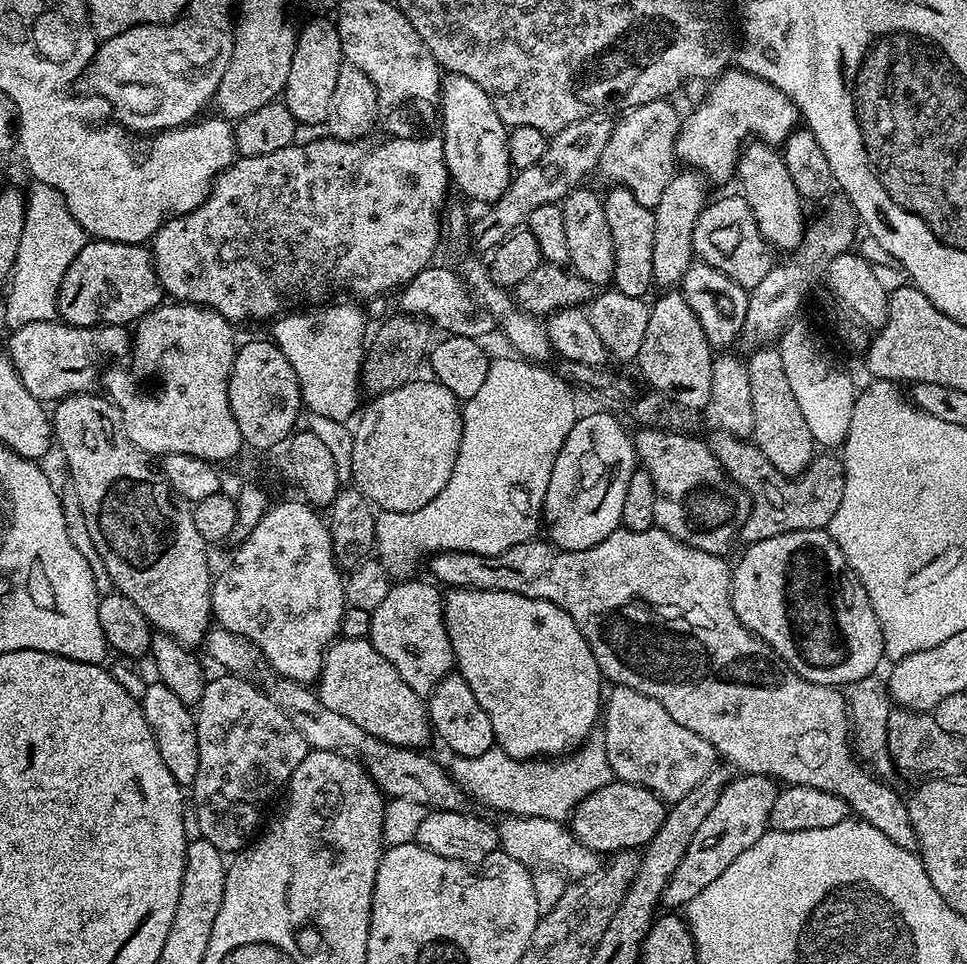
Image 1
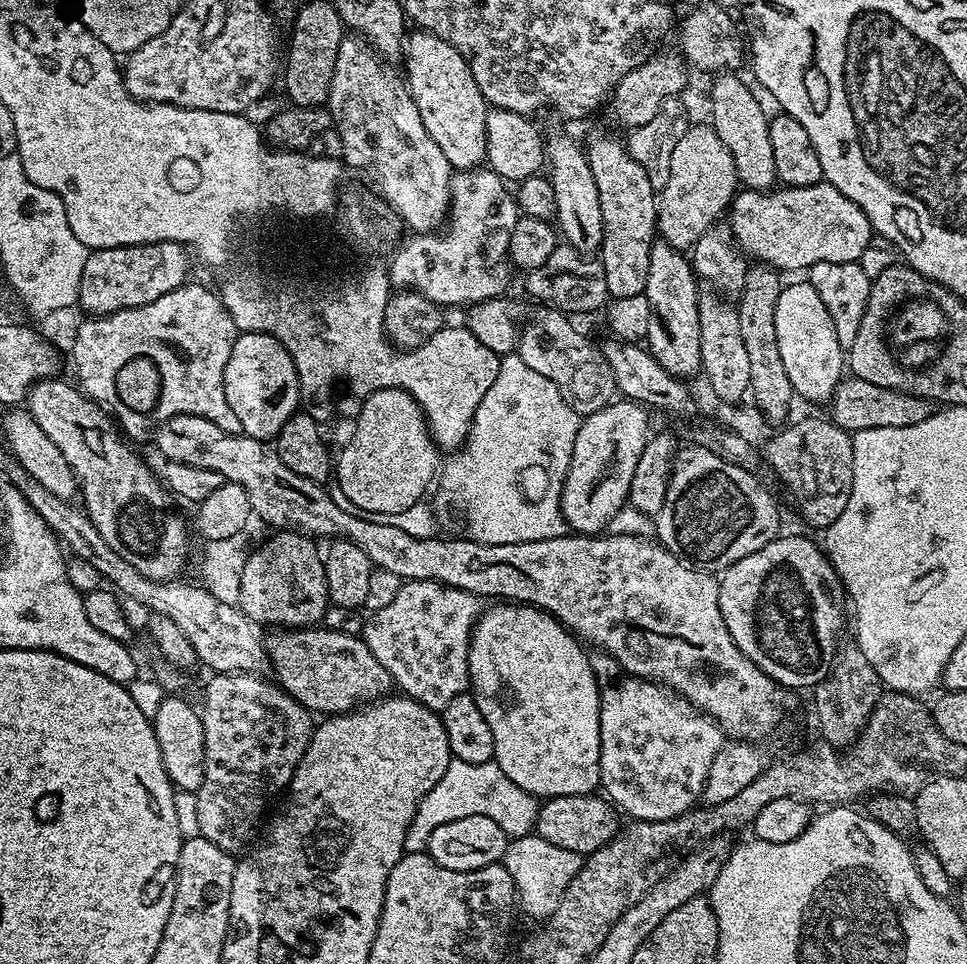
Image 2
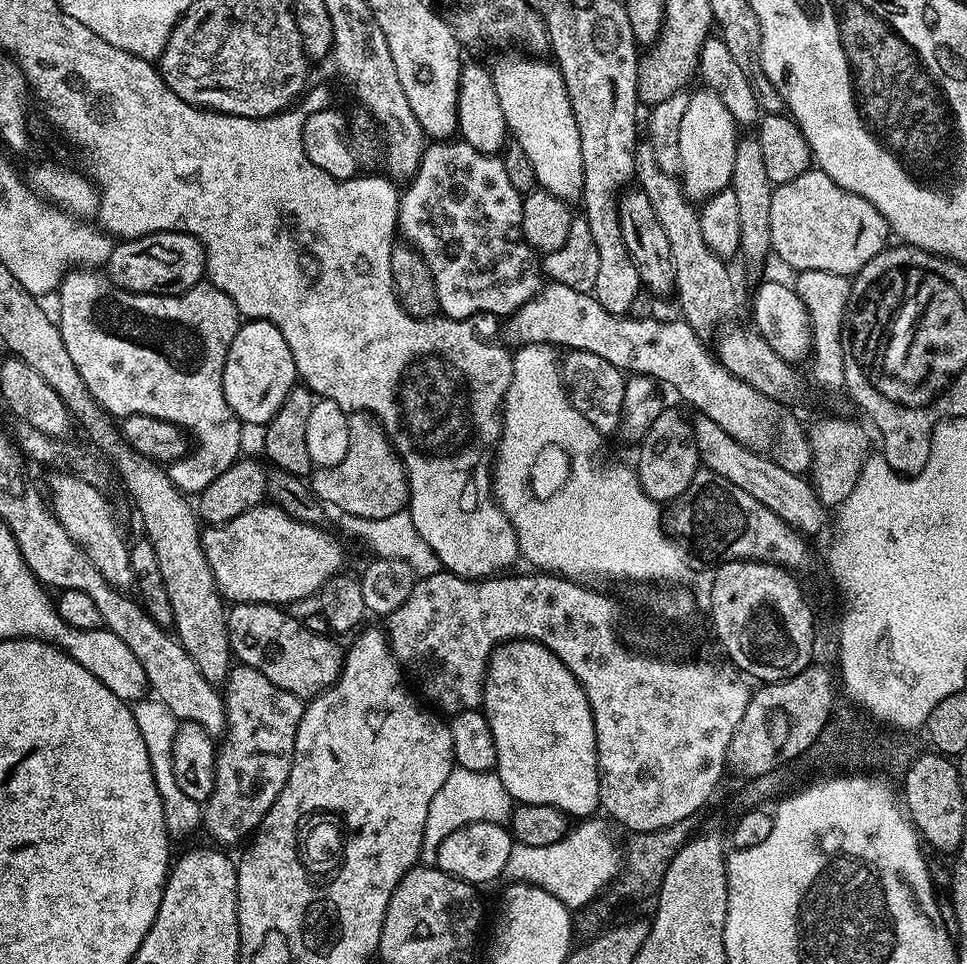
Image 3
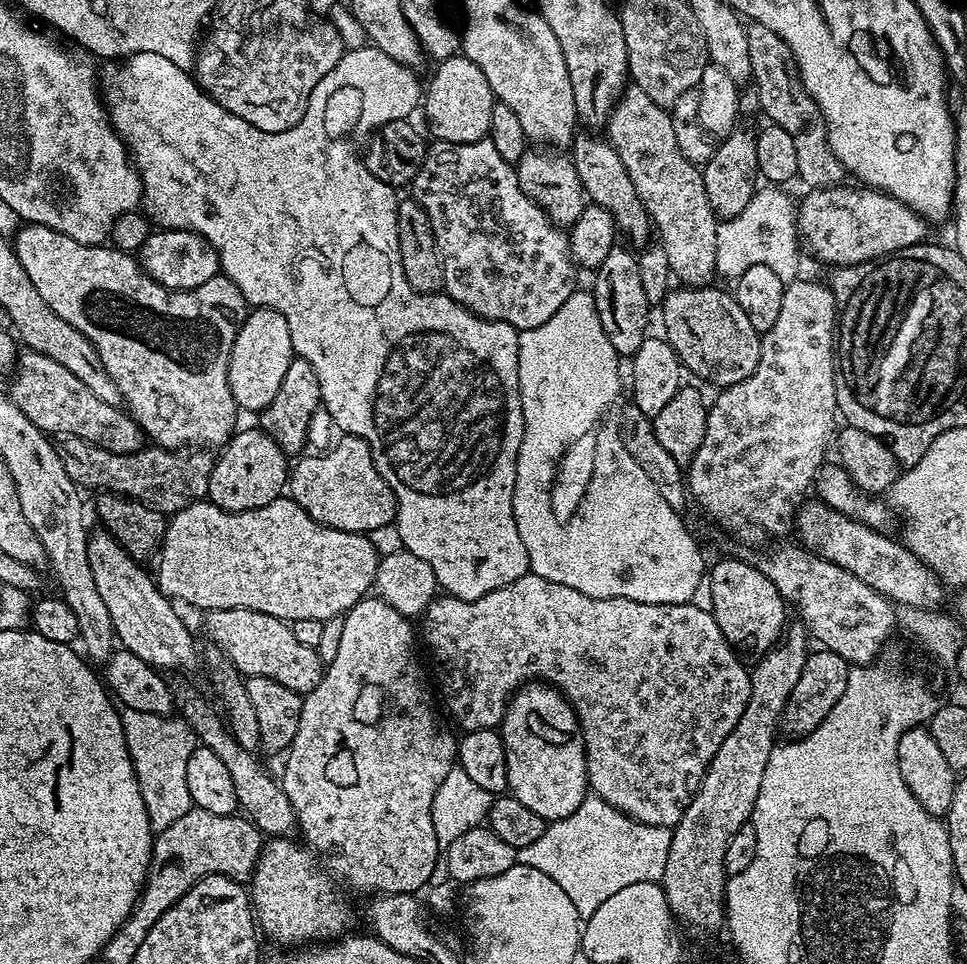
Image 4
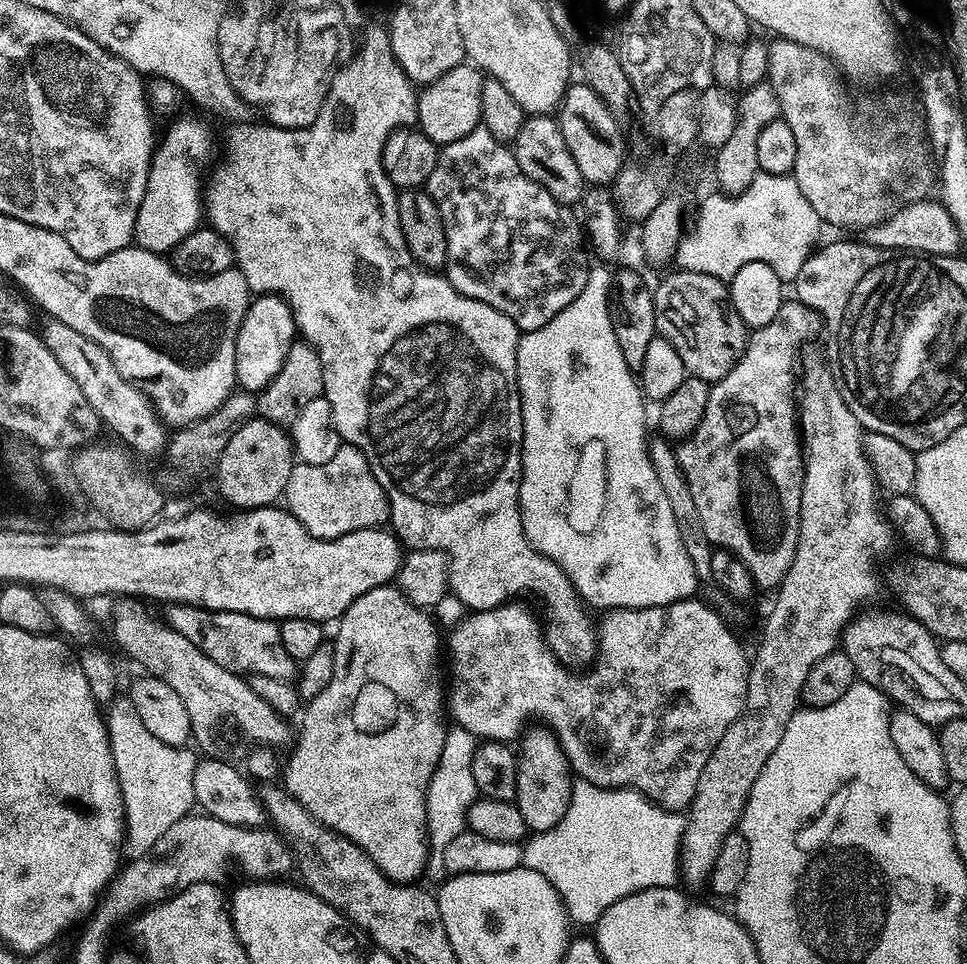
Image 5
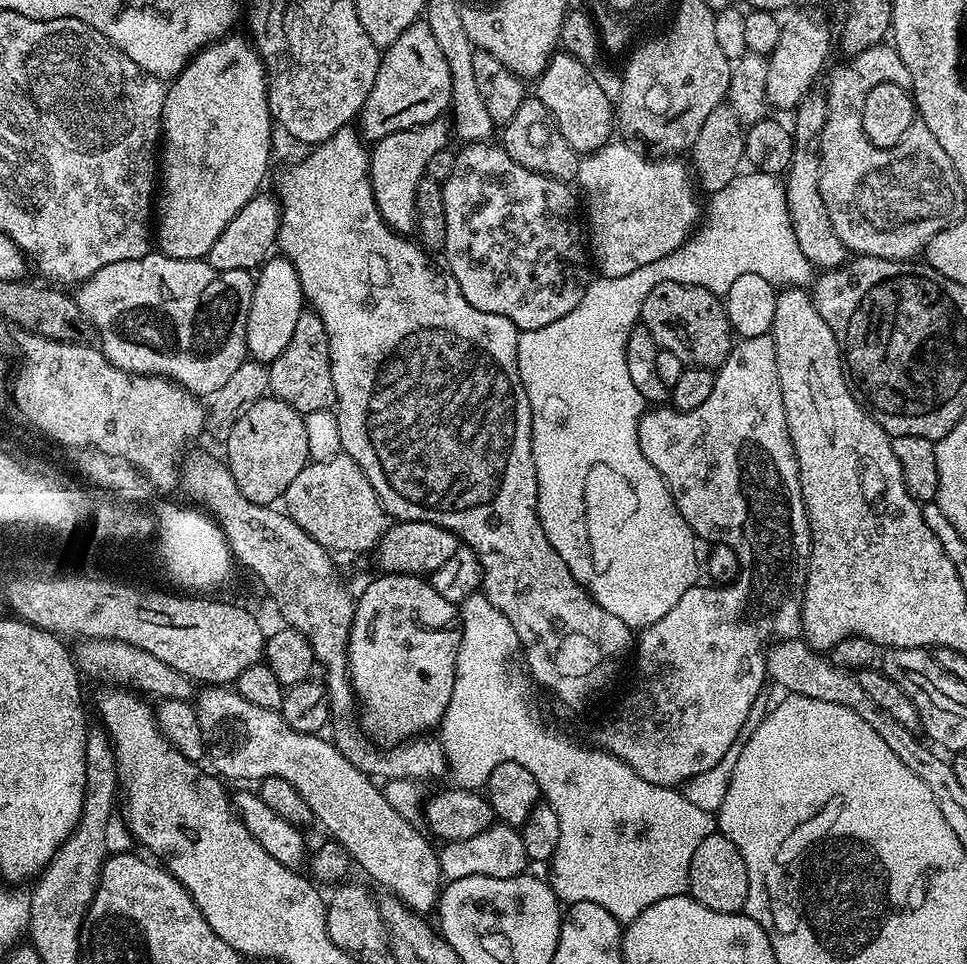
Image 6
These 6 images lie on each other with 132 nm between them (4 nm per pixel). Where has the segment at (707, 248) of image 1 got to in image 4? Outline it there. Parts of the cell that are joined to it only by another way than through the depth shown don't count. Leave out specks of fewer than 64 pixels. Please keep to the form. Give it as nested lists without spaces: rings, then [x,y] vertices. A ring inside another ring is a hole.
[[[867,186],[814,188],[796,210],[796,230],[803,247],[824,264],[843,266],[877,260],[925,239],[926,221],[886,192]]]

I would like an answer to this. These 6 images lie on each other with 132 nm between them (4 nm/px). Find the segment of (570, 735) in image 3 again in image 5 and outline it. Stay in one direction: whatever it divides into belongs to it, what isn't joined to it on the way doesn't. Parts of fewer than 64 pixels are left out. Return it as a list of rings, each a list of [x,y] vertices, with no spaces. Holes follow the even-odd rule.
[[[546,730],[536,731],[540,732],[525,733],[522,738],[524,745],[518,748],[520,755],[516,762],[518,786],[514,801],[518,810],[522,810],[522,818],[526,826],[533,833],[545,832],[558,826],[558,822],[562,822],[566,814],[566,806],[570,806],[574,779],[574,773],[568,767],[566,754],[560,749],[560,744],[557,743],[555,737]]]

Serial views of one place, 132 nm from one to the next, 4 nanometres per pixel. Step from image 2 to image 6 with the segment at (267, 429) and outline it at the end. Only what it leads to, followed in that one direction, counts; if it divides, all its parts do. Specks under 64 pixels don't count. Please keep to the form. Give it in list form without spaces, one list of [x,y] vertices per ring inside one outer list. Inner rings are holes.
[[[279,254],[269,255],[260,265],[254,276],[250,314],[246,318],[246,346],[251,359],[259,360],[267,366],[272,363],[286,346],[290,346],[290,338],[294,334],[294,326],[300,313],[305,311],[306,301],[302,294],[302,286],[298,282],[298,270],[287,258]]]

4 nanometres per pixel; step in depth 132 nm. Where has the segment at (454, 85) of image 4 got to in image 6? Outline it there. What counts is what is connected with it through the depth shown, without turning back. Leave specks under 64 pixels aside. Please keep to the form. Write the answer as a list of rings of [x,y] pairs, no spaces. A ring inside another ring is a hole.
[[[445,119],[424,123],[422,126],[412,127],[410,130],[402,130],[395,134],[388,134],[386,138],[375,141],[369,153],[369,172],[371,174],[371,188],[374,194],[374,202],[378,206],[378,214],[395,232],[412,234],[416,231],[416,194],[418,182],[424,179],[428,164],[438,150],[449,145],[452,138],[452,130]]]

